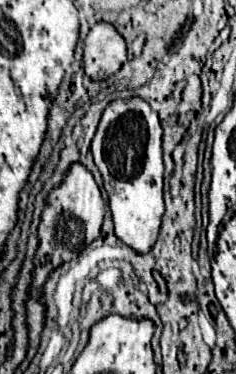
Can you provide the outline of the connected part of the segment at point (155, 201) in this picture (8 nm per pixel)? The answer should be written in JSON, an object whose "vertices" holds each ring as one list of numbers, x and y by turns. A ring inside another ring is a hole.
{"vertices":[[129,98,129,100,115,100,111,102,103,118,99,122,97,134,91,144,91,152,95,158,95,164,105,180,105,190,109,196,109,208,115,222,115,236,133,248,137,254,147,254,153,244,157,242,157,234,161,228,161,216,163,216,163,158,161,158,161,136,163,128,159,124,157,112,151,110,151,106,141,98]]}

